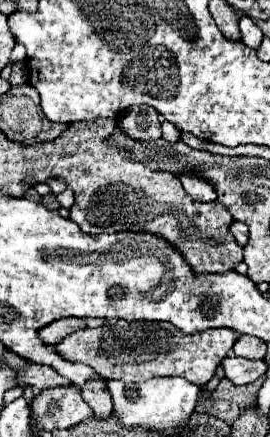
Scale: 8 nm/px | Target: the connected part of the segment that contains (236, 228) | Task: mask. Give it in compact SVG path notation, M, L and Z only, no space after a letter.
M233 222L233 224L231 224L231 234L233 234L233 238L237 240L239 246L245 246L247 240L249 240L249 230L247 230L247 226L241 224L241 222Z

